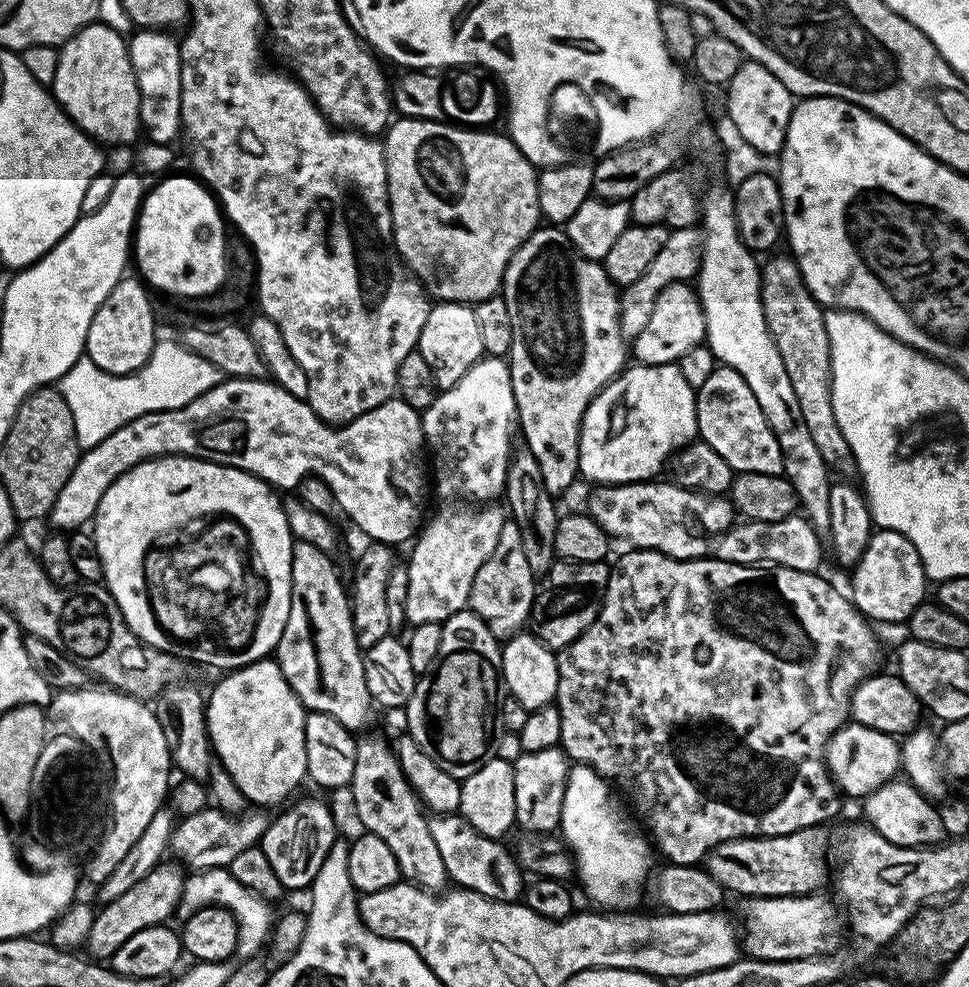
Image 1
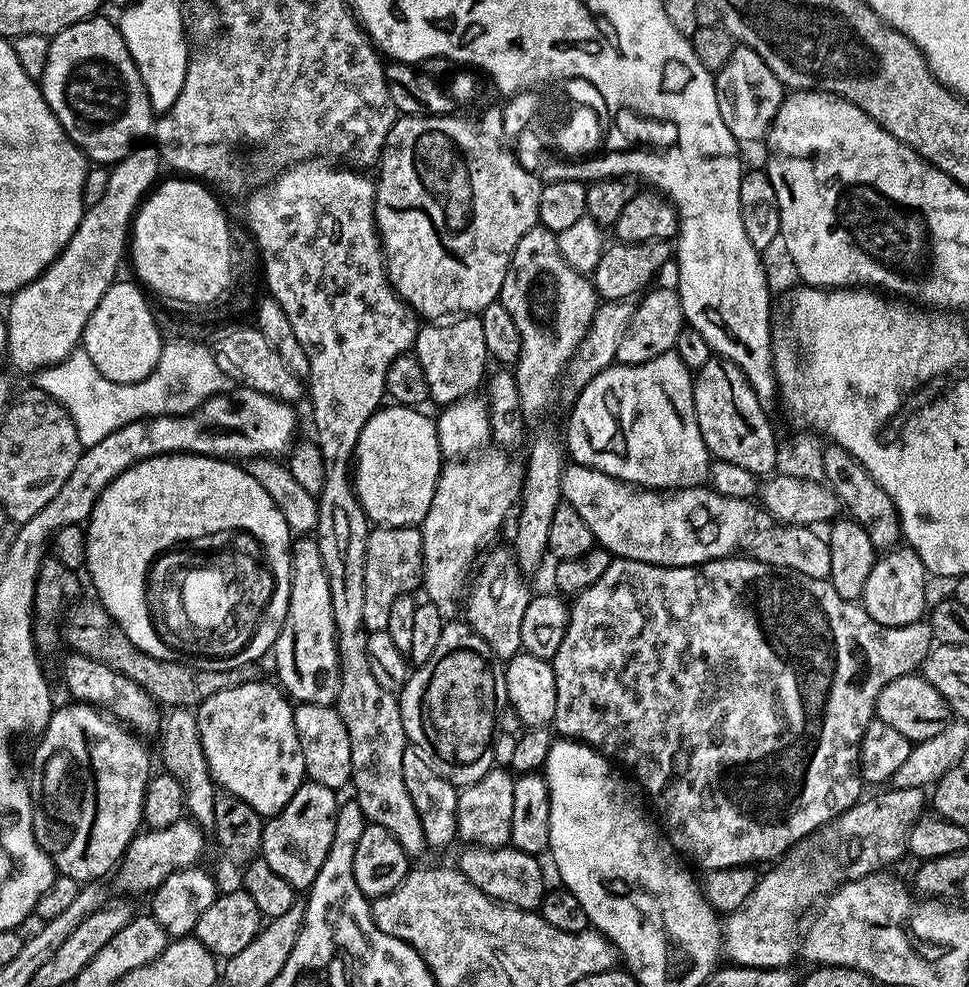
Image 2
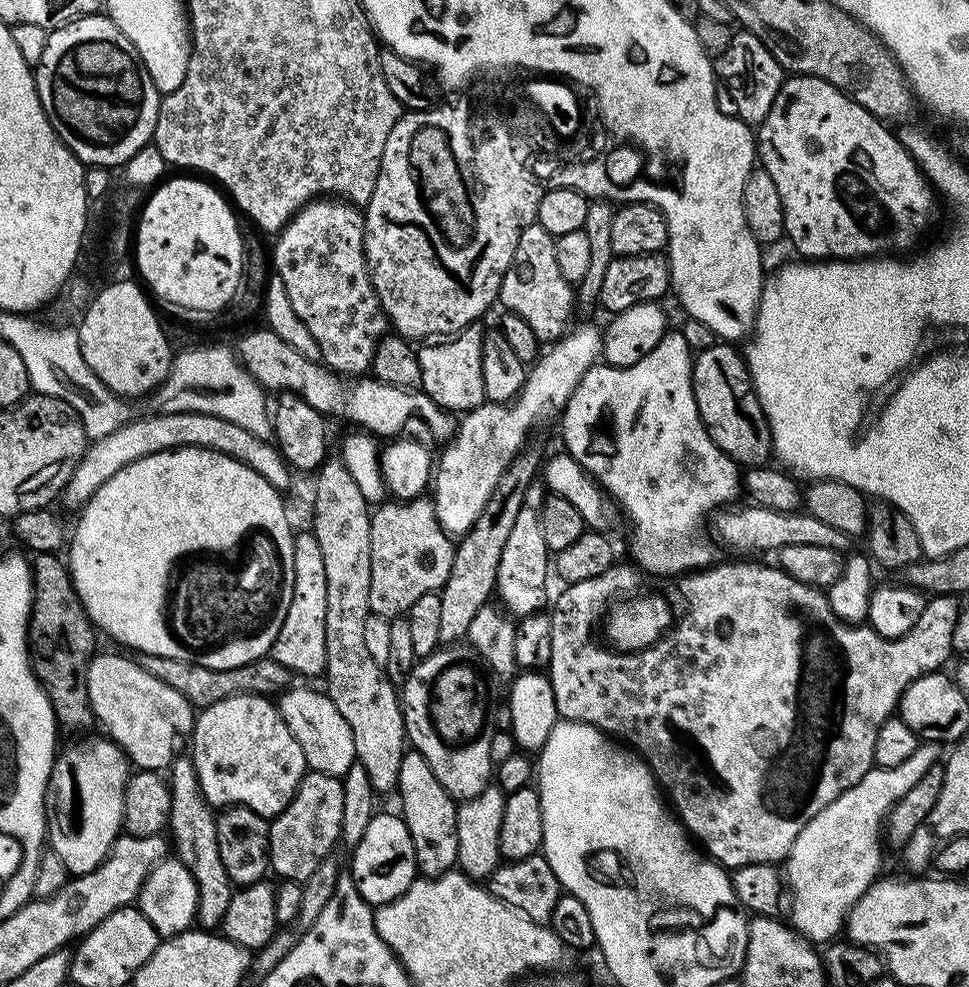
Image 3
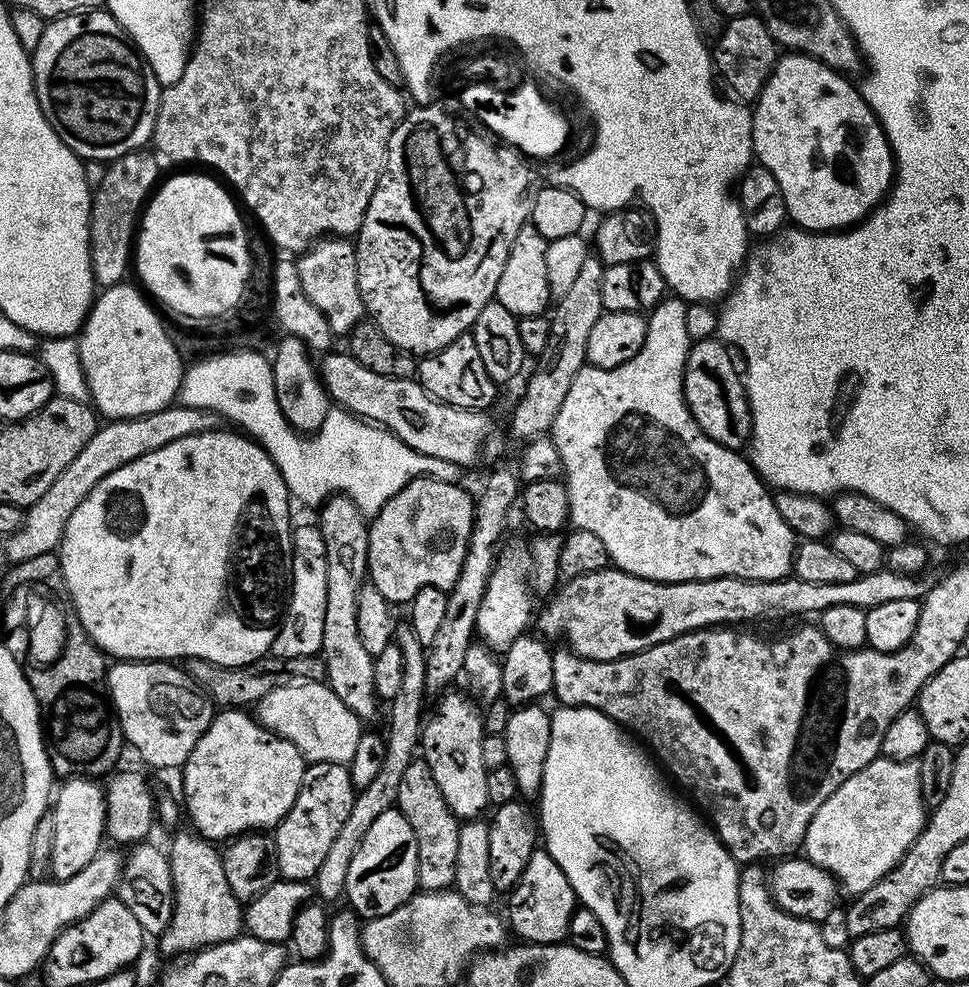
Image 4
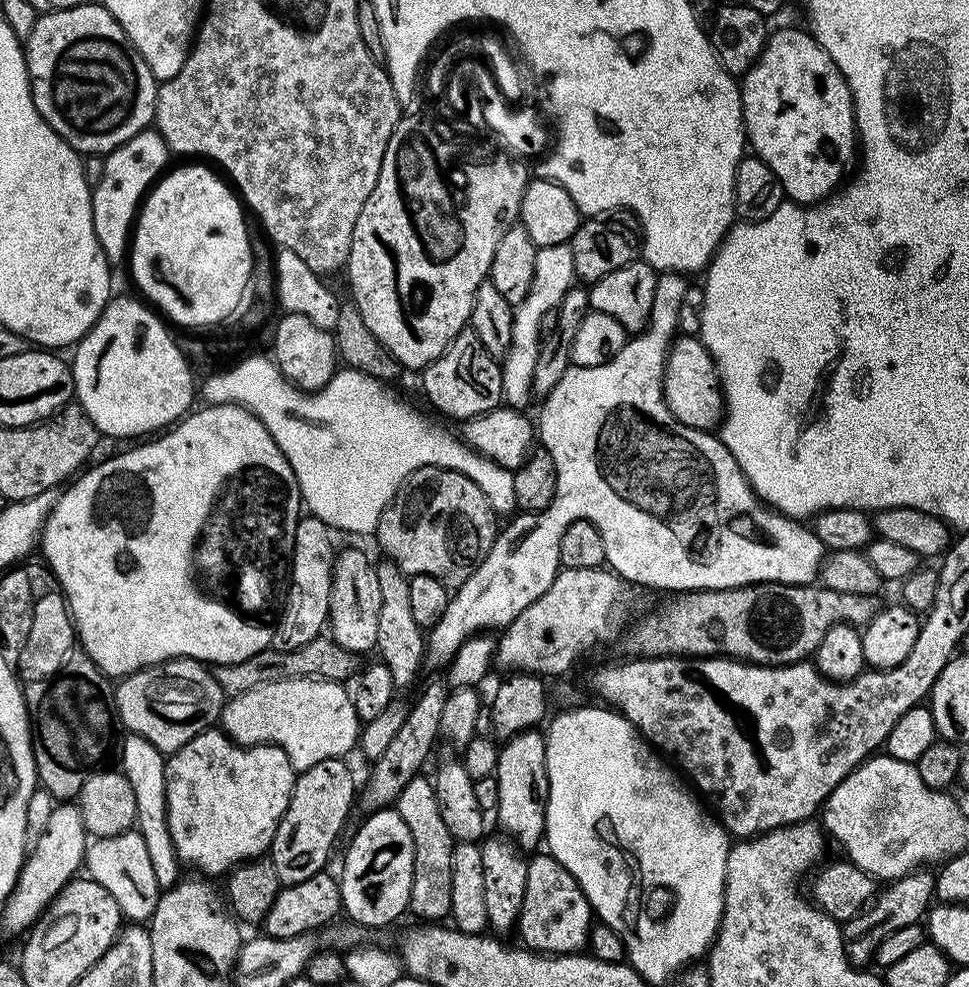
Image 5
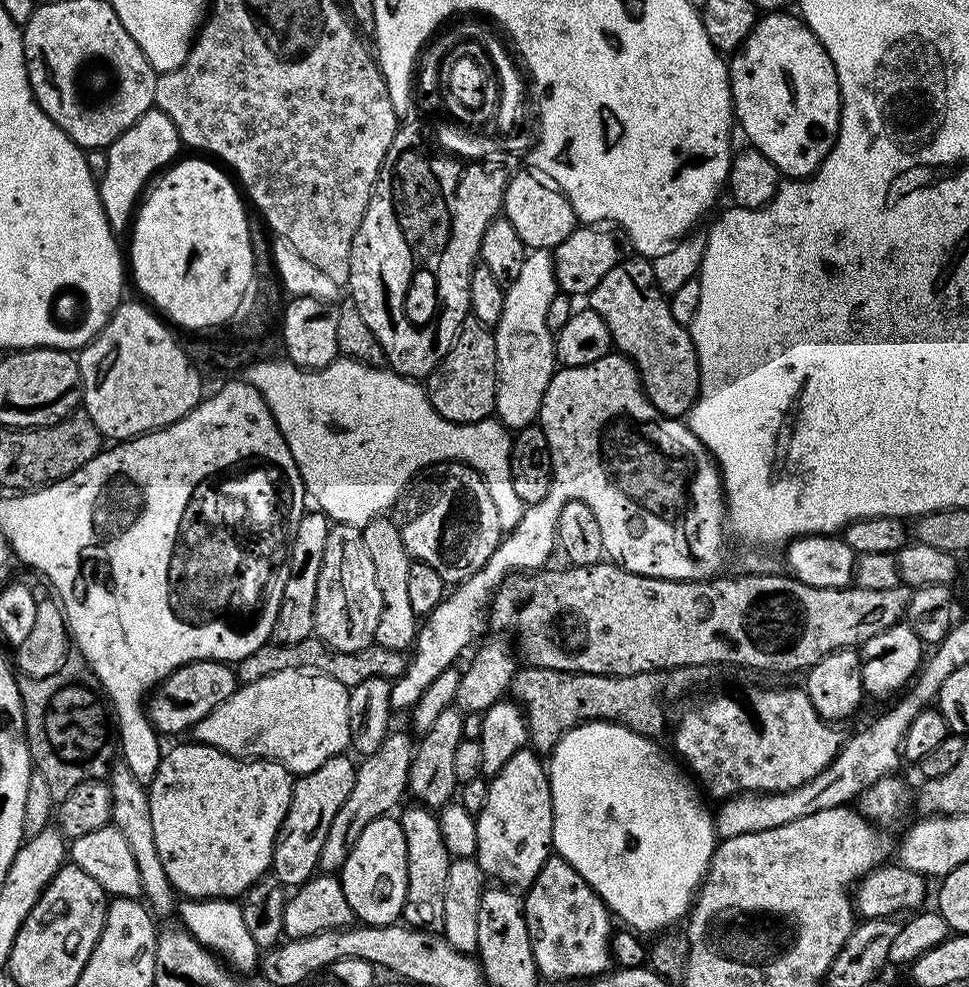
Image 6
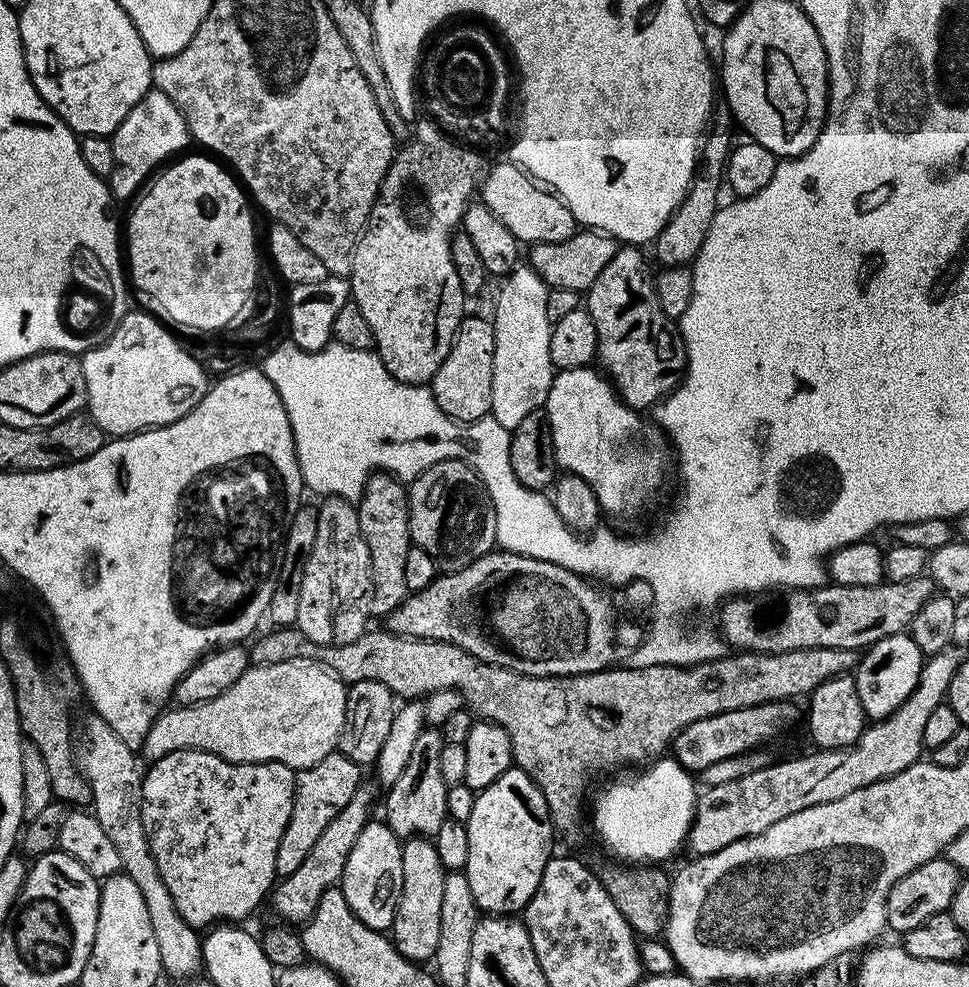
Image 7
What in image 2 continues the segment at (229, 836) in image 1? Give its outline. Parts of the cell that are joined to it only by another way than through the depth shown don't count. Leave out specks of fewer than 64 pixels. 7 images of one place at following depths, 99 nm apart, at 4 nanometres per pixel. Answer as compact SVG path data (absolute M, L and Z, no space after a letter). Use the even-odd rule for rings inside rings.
M191 818L174 822L174 826L141 831L129 842L123 860L115 869L117 890L133 892L136 896L142 892L145 894L155 892L159 884L170 878L170 874L183 868L191 868L199 861L196 859L204 852L204 836L206 836L205 829Z

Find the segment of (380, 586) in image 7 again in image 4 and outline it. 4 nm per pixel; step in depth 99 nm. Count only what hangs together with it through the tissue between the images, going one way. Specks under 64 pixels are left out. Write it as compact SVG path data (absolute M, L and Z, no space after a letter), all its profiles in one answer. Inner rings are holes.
M411 626L397 627L394 632L394 642L402 650L402 686L398 694L387 705L388 708L388 732L386 731L386 758L382 758L382 767L378 769L378 778L370 782L370 786L359 789L356 801L352 803L350 815L338 830L338 838L334 838L326 859L322 866L318 866L314 877L314 892L321 901L341 899L346 890L346 873L350 870L350 862L354 862L354 854L358 854L358 846L362 846L362 838L366 838L366 830L378 818L378 814L386 814L386 810L394 807L398 798L398 786L402 783L402 773L406 766L417 759L420 748L420 733L422 731L422 717L425 715L424 699L426 693L424 683L426 682L426 645L418 642L418 634L414 634ZM421 715L421 716L420 716ZM316 884L316 888L315 888Z

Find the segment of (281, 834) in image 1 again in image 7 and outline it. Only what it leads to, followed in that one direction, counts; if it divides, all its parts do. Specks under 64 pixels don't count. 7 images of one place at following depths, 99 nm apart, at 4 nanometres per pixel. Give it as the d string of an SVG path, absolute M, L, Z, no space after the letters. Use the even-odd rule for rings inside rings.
M339 750L326 754L322 762L314 762L314 766L301 768L296 772L294 786L294 806L290 810L290 822L286 822L286 830L282 830L282 842L278 842L278 854L274 858L277 877L283 878L294 874L298 866L310 854L310 850L318 842L318 838L326 831L326 826L338 818L338 810L354 798L354 794L362 786L360 780L361 765L350 762Z

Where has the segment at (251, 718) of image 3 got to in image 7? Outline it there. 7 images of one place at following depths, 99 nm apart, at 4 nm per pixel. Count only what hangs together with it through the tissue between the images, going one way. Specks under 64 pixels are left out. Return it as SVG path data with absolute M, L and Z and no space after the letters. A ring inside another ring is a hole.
M183 748L174 754L166 754L166 758L153 760L143 773L142 782L142 826L150 842L150 854L154 854L154 862L158 862L158 874L162 874L162 882L166 882L166 890L170 890L170 898L174 898L174 906L178 906L178 914L186 918L186 922L197 930L208 930L221 922L244 922L260 903L265 903L278 877L274 858L278 854L278 842L282 842L282 830L286 830L286 822L290 822L290 810L294 806L294 786L296 772L271 760L269 764L232 764L229 760L218 758L209 752L199 752L193 748Z

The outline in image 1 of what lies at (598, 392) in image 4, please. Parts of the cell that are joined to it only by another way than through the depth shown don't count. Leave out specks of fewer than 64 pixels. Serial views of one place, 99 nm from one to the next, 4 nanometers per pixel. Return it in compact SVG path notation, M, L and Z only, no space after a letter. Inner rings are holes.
M633 363L611 380L590 402L580 423L580 476L593 485L638 484L659 477L673 452L697 439L696 389L682 376L677 363Z

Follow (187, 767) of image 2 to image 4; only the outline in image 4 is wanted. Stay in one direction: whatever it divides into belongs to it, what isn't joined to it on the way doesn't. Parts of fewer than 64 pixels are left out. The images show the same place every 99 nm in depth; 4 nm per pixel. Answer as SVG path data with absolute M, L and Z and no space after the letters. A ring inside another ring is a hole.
M177 831L172 845L166 848L172 875L172 917L158 944L168 958L180 958L211 944L233 940L244 928L244 908L234 890L230 890L230 882L226 882L221 849L199 832L187 831Z

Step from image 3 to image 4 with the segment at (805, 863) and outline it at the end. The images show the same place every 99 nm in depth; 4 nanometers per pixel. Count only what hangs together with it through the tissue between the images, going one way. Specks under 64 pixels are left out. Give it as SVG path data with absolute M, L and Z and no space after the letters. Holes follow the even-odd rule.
M877 758L858 774L846 778L846 782L822 802L806 830L802 852L836 877L845 893L859 894L870 890L878 878L903 858L925 823L919 763Z

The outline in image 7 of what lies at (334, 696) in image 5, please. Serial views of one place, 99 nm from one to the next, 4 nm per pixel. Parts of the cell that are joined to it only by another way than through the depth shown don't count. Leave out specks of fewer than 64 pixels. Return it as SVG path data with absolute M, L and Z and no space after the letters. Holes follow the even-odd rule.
M306 658L277 662L275 666L250 666L230 690L210 698L210 702L169 707L153 720L144 739L145 761L161 760L183 748L209 752L232 764L269 764L271 760L299 770L322 762L326 754L337 751L346 718L348 688L330 668Z

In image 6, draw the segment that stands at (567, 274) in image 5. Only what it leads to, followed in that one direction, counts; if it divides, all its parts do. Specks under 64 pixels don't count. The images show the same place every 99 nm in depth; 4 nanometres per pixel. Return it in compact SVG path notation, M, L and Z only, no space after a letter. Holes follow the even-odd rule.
M533 248L525 255L522 271L514 282L504 288L504 305L501 318L494 325L496 337L496 410L495 415L509 430L519 430L528 424L537 423L542 398L558 371L554 333L546 326L546 310L558 294L552 252L547 248Z

